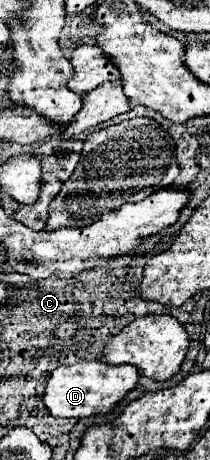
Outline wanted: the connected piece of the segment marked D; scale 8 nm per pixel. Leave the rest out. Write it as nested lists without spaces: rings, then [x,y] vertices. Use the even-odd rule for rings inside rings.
[[[79,361],[75,365],[57,367],[45,387],[43,403],[53,417],[83,419],[89,415],[109,413],[137,383],[139,371],[131,365],[109,365],[103,361]]]

